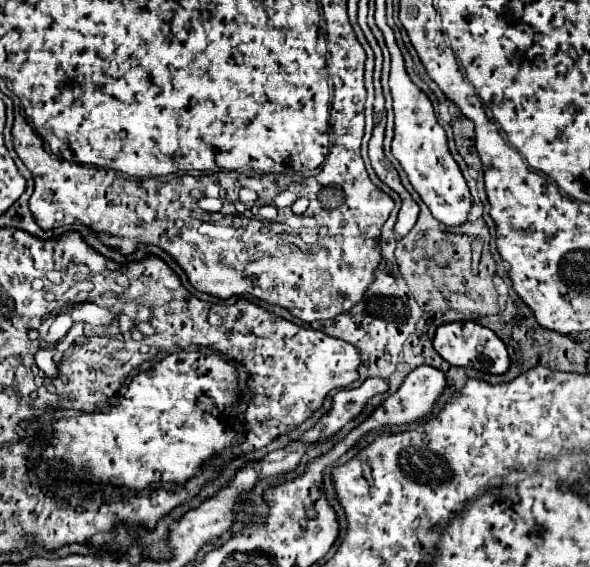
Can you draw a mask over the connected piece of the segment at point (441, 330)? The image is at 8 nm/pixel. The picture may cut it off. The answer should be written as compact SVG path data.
M450 322L436 328L434 350L452 366L470 366L490 374L504 374L510 366L506 344L490 330L476 322Z

